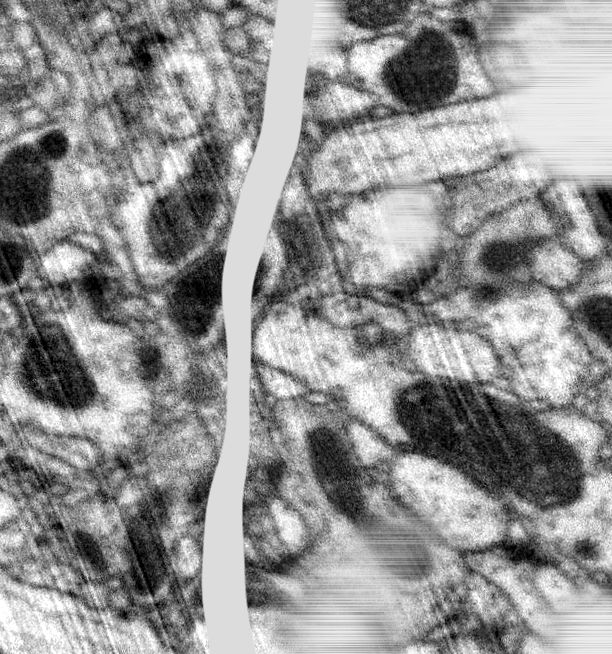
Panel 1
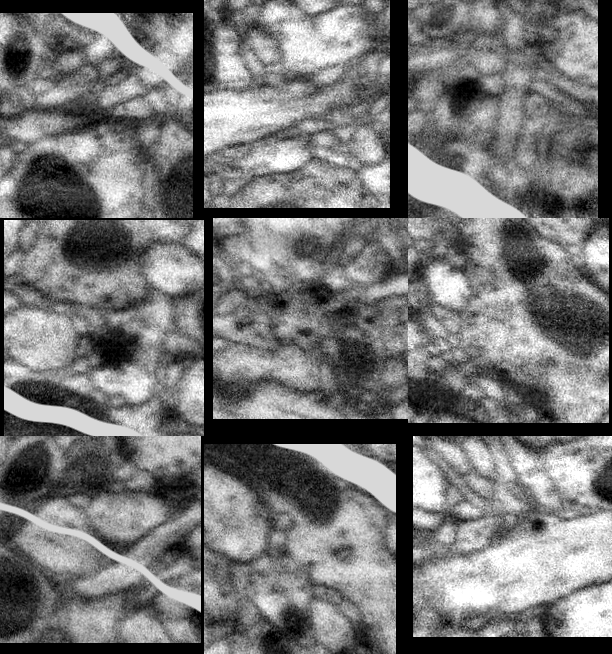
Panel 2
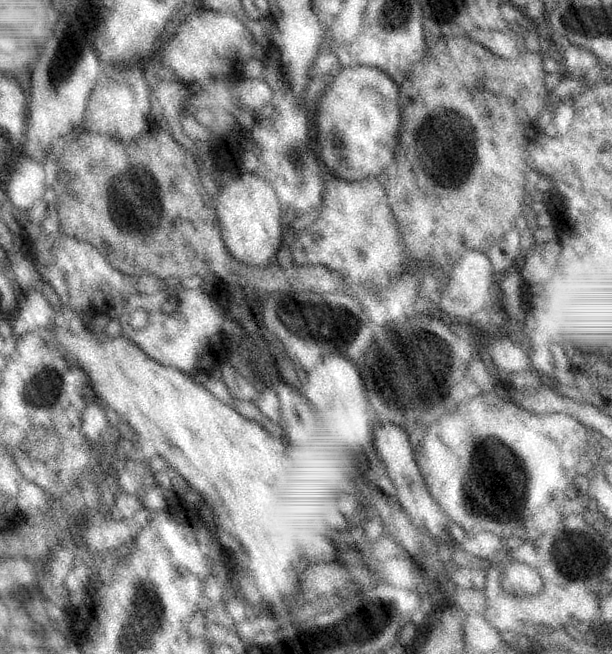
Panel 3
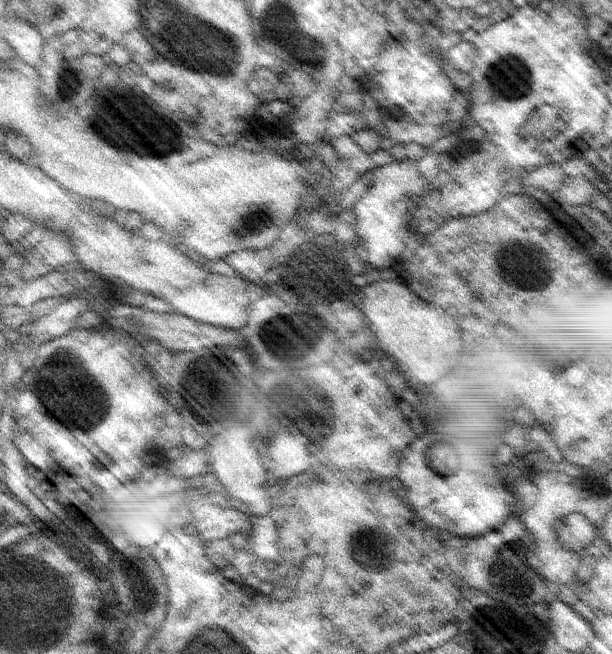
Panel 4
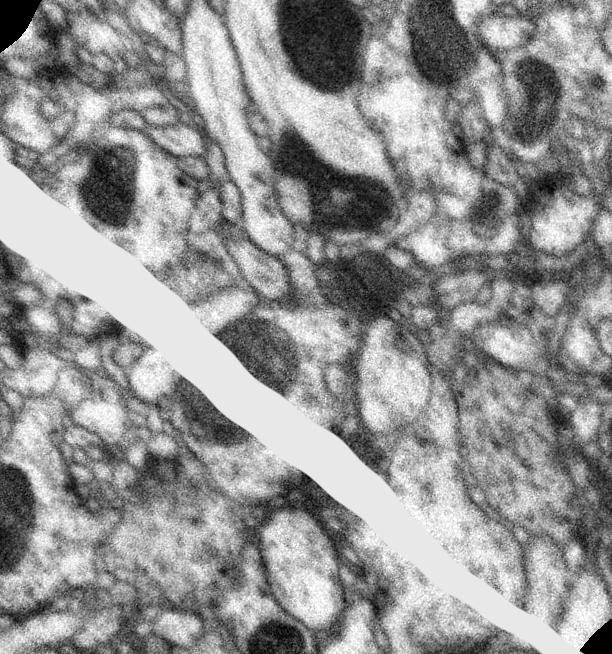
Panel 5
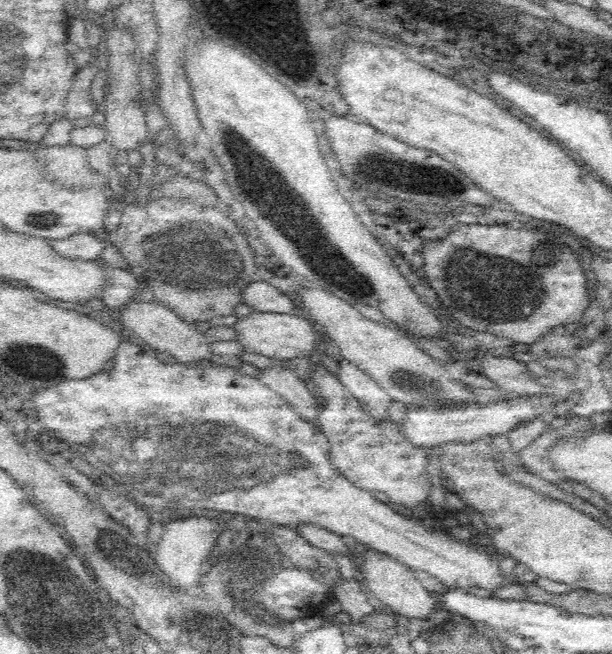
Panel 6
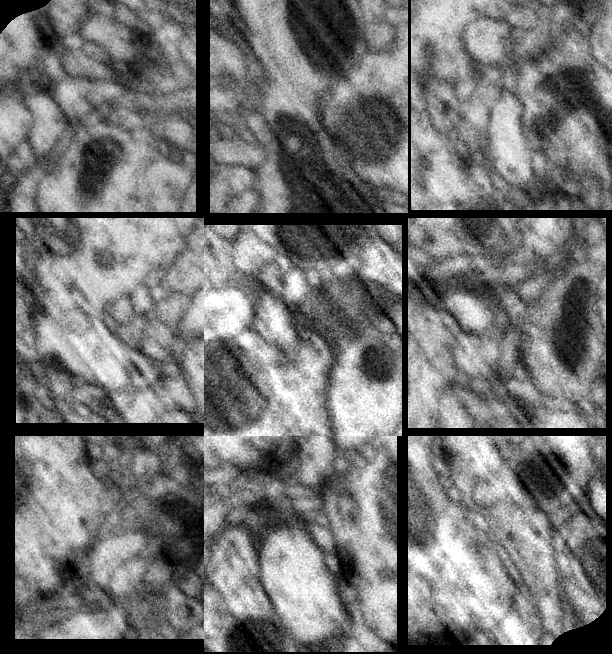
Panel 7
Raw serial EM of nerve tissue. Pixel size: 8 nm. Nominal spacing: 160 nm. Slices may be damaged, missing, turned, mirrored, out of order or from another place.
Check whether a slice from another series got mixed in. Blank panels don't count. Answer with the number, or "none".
6

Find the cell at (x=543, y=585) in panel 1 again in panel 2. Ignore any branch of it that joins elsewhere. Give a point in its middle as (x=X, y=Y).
(x=333, y=631)

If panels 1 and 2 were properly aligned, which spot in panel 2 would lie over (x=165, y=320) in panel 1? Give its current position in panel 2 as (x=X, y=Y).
(x=165, y=124)

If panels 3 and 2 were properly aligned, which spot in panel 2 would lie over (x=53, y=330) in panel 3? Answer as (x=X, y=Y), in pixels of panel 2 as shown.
(x=228, y=105)

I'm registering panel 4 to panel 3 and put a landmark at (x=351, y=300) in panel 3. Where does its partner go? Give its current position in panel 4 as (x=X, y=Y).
(x=302, y=379)

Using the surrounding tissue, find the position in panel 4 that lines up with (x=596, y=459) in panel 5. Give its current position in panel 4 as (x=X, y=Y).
(x=606, y=224)

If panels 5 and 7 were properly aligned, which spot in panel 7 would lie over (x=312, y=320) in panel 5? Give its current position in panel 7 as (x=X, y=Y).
(x=290, y=345)

